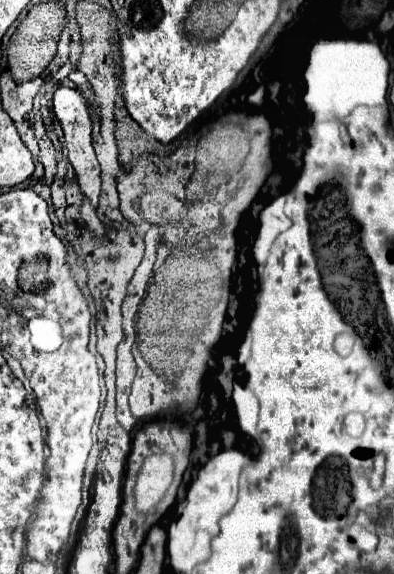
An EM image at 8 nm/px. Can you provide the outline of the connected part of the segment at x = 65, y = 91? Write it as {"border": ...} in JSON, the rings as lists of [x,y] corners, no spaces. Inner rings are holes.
{"border":[[[60,86],[54,92],[54,116],[58,118],[62,130],[64,130],[64,140],[66,140],[66,148],[68,148],[68,160],[74,166],[76,172],[76,180],[80,186],[82,196],[86,198],[84,202],[88,206],[80,206],[80,216],[86,222],[86,228],[90,232],[94,232],[98,238],[106,236],[106,226],[100,222],[96,208],[98,208],[98,198],[100,198],[100,164],[96,160],[94,148],[92,148],[92,116],[88,110],[88,102],[84,98],[84,94],[76,88],[68,88],[68,86]]]}

